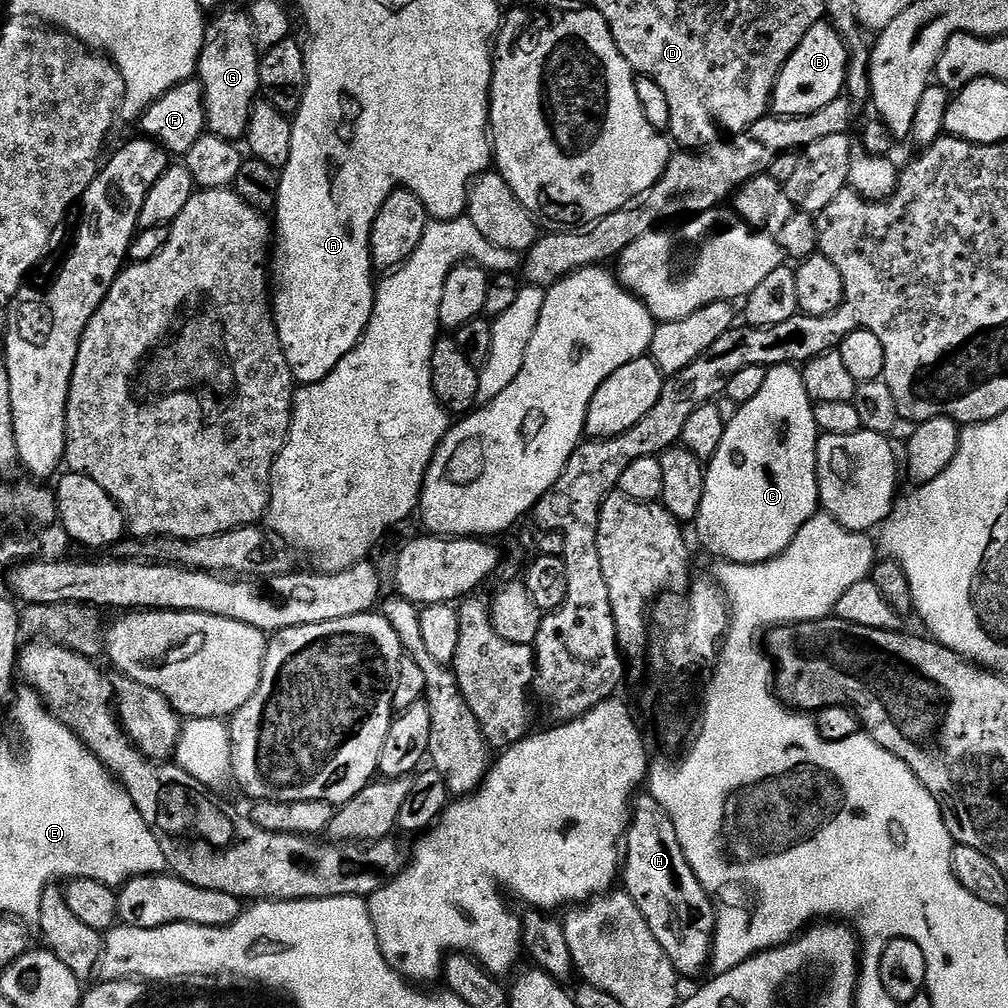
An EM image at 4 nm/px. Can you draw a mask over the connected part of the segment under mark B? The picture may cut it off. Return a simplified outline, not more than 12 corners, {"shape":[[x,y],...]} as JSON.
{"shape":[[810,26],[776,79],[771,115],[805,116],[841,99],[848,48]]}

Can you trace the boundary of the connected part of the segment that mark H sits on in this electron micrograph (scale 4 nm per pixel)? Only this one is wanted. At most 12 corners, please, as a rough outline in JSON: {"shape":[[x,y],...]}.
{"shape":[[637,795],[622,888],[681,977],[709,967],[716,906],[662,802]]}

